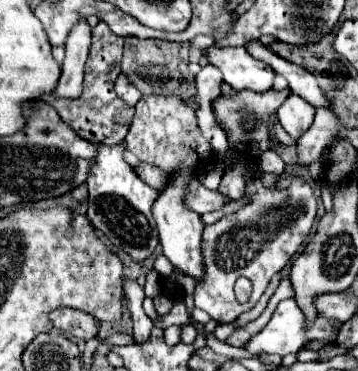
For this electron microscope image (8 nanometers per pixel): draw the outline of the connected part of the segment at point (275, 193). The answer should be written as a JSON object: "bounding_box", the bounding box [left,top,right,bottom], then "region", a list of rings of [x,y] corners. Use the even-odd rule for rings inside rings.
{"bounding_box":[194,173,316,323],"region":[[[252,173],[252,185],[248,185],[244,195],[256,195],[256,203],[250,205],[252,219],[244,217],[250,213],[248,209],[240,209],[240,213],[232,217],[222,217],[220,221],[206,225],[202,235],[206,275],[204,281],[196,285],[194,303],[216,323],[232,323],[240,313],[256,305],[272,275],[282,271],[304,243],[316,217],[316,197],[310,183],[292,173],[282,173],[274,187],[266,187],[260,179],[260,173]],[[260,201],[266,201],[266,205]],[[238,277],[248,277],[252,281],[252,295],[244,305],[234,297],[234,283]]]}

